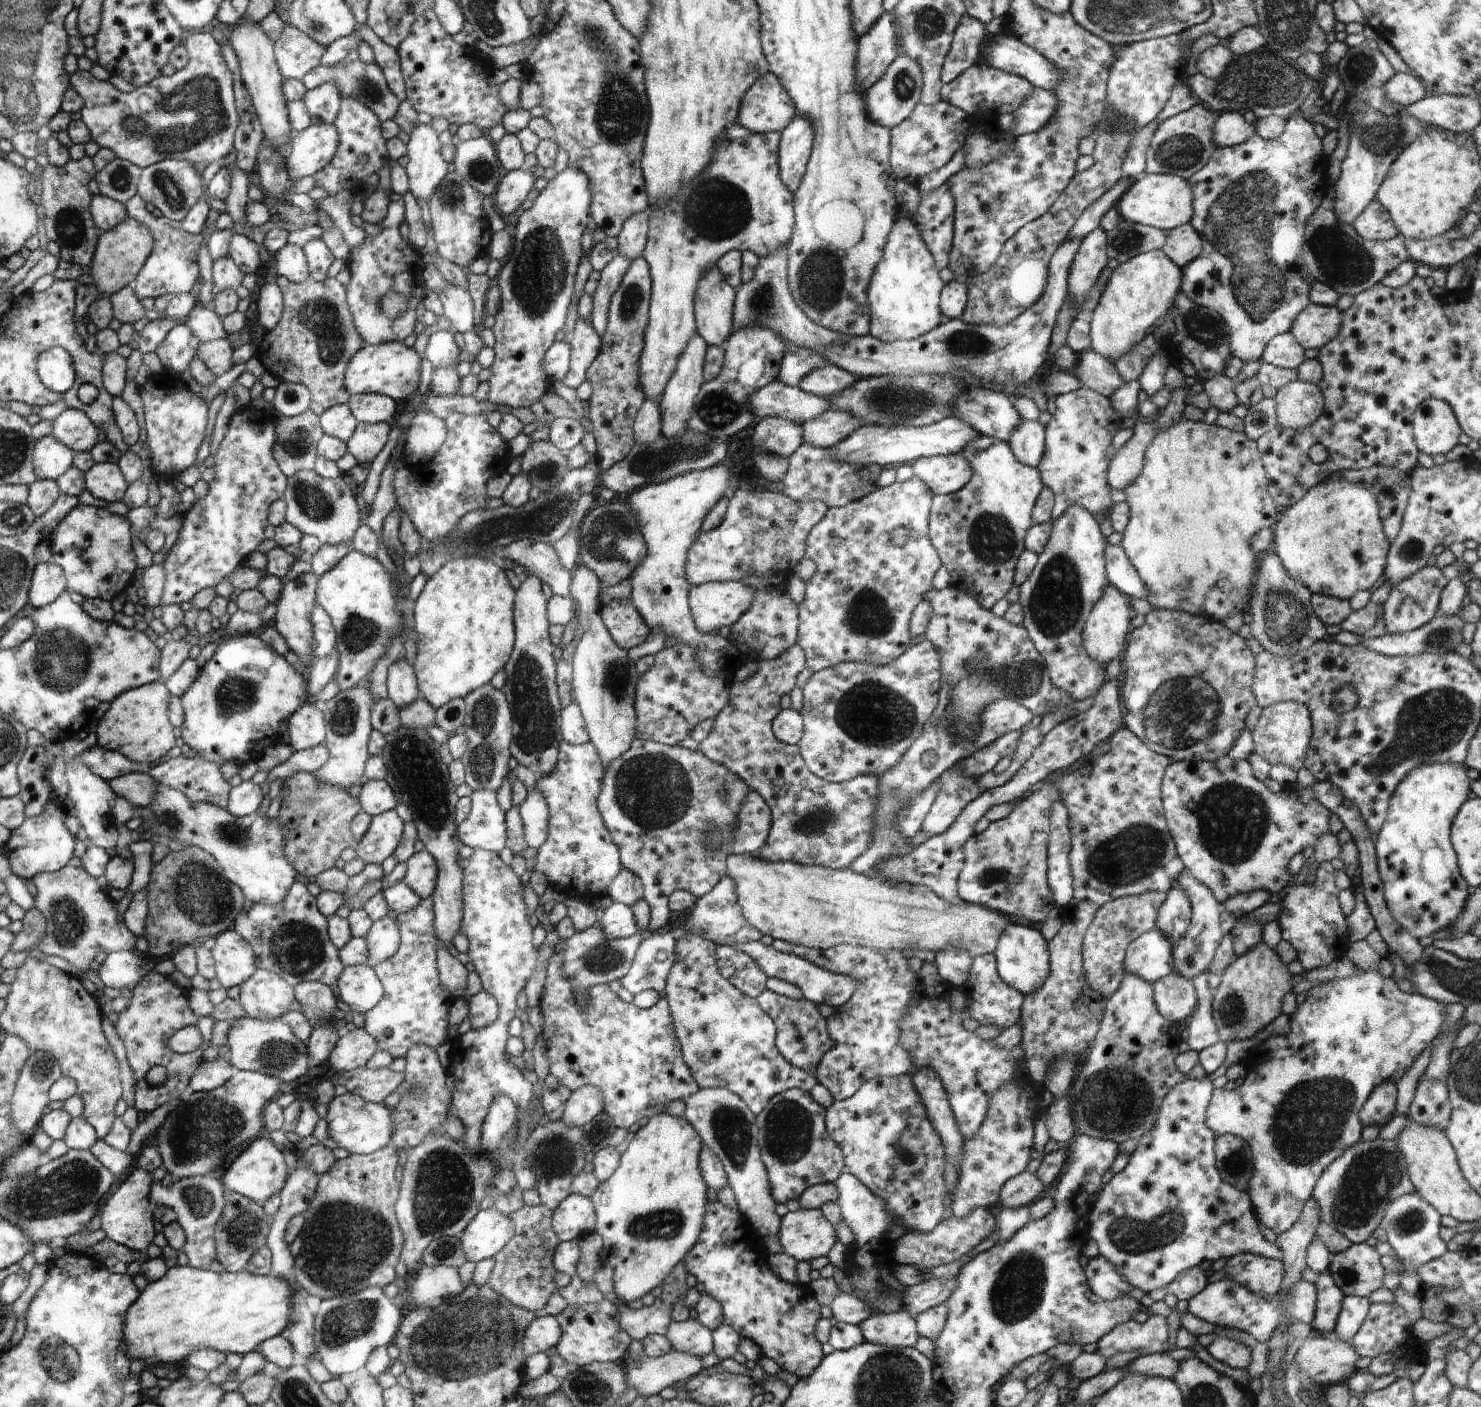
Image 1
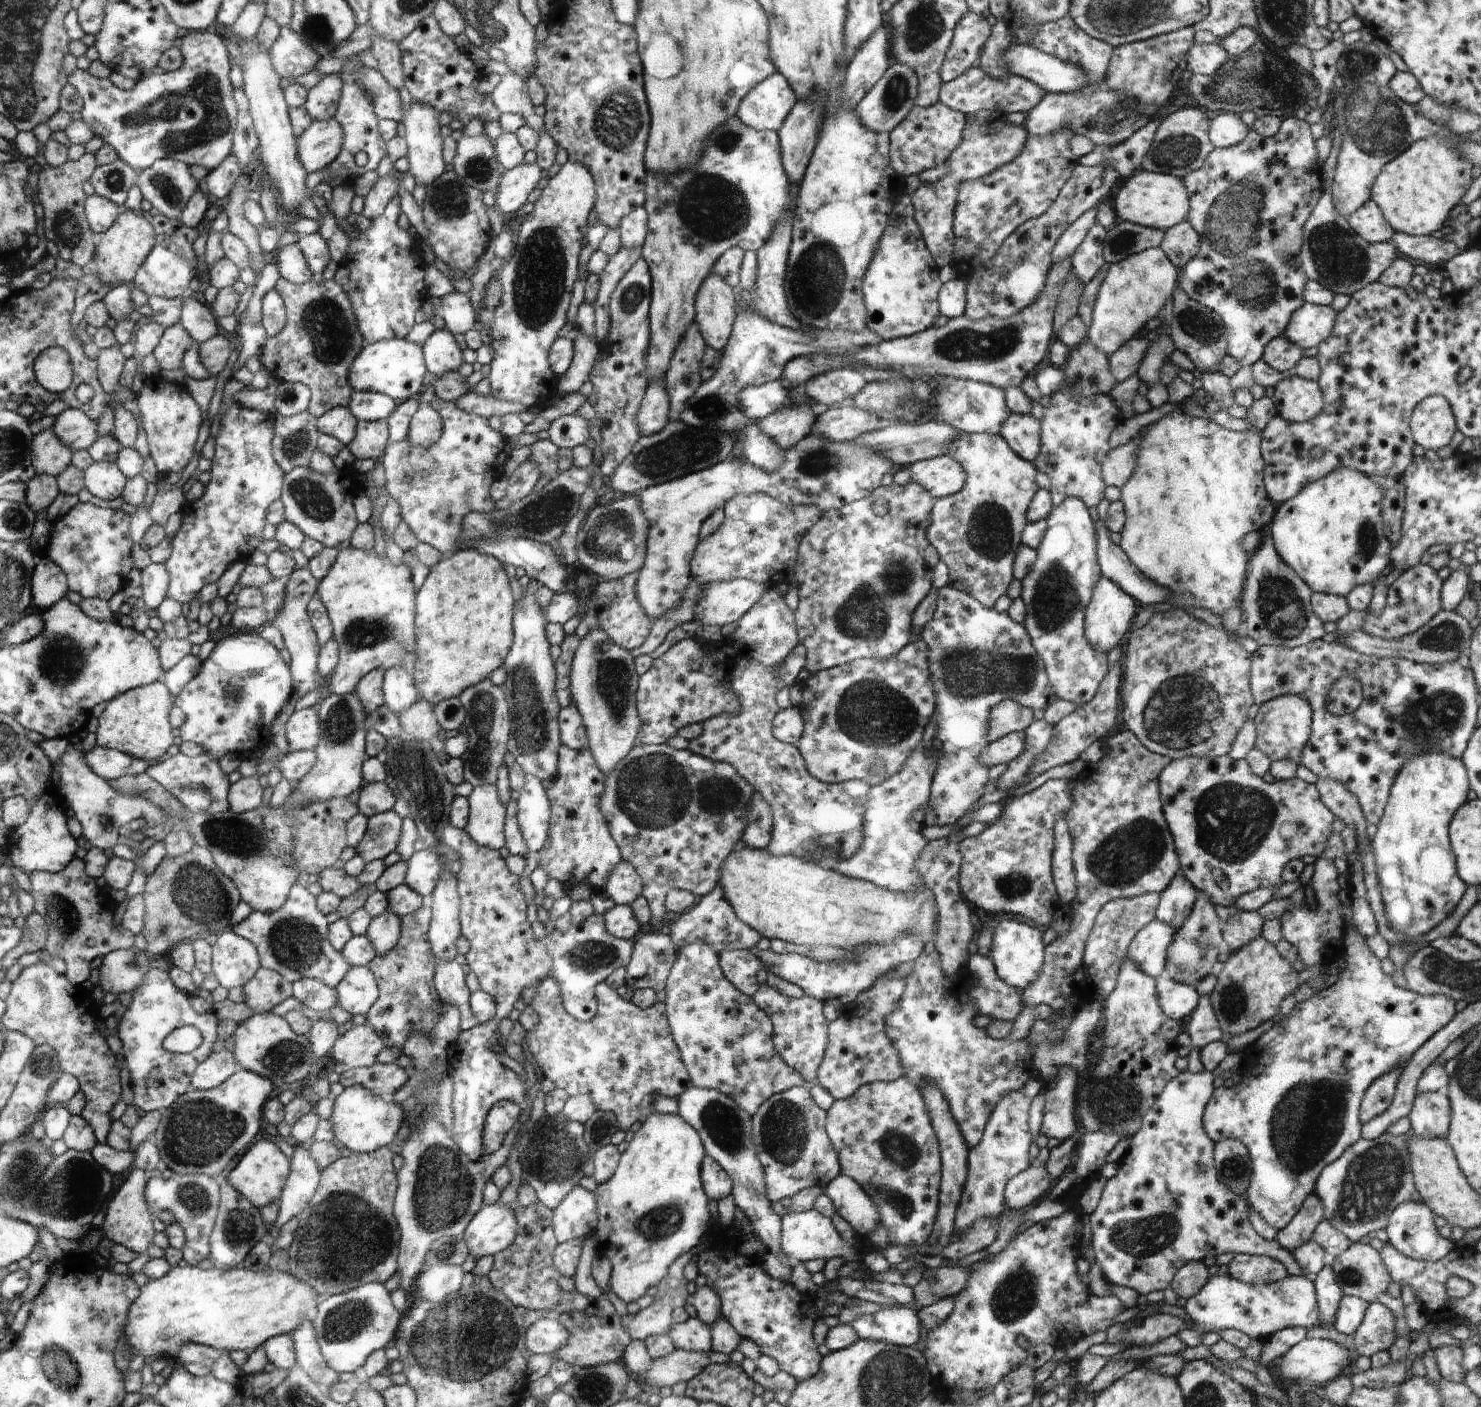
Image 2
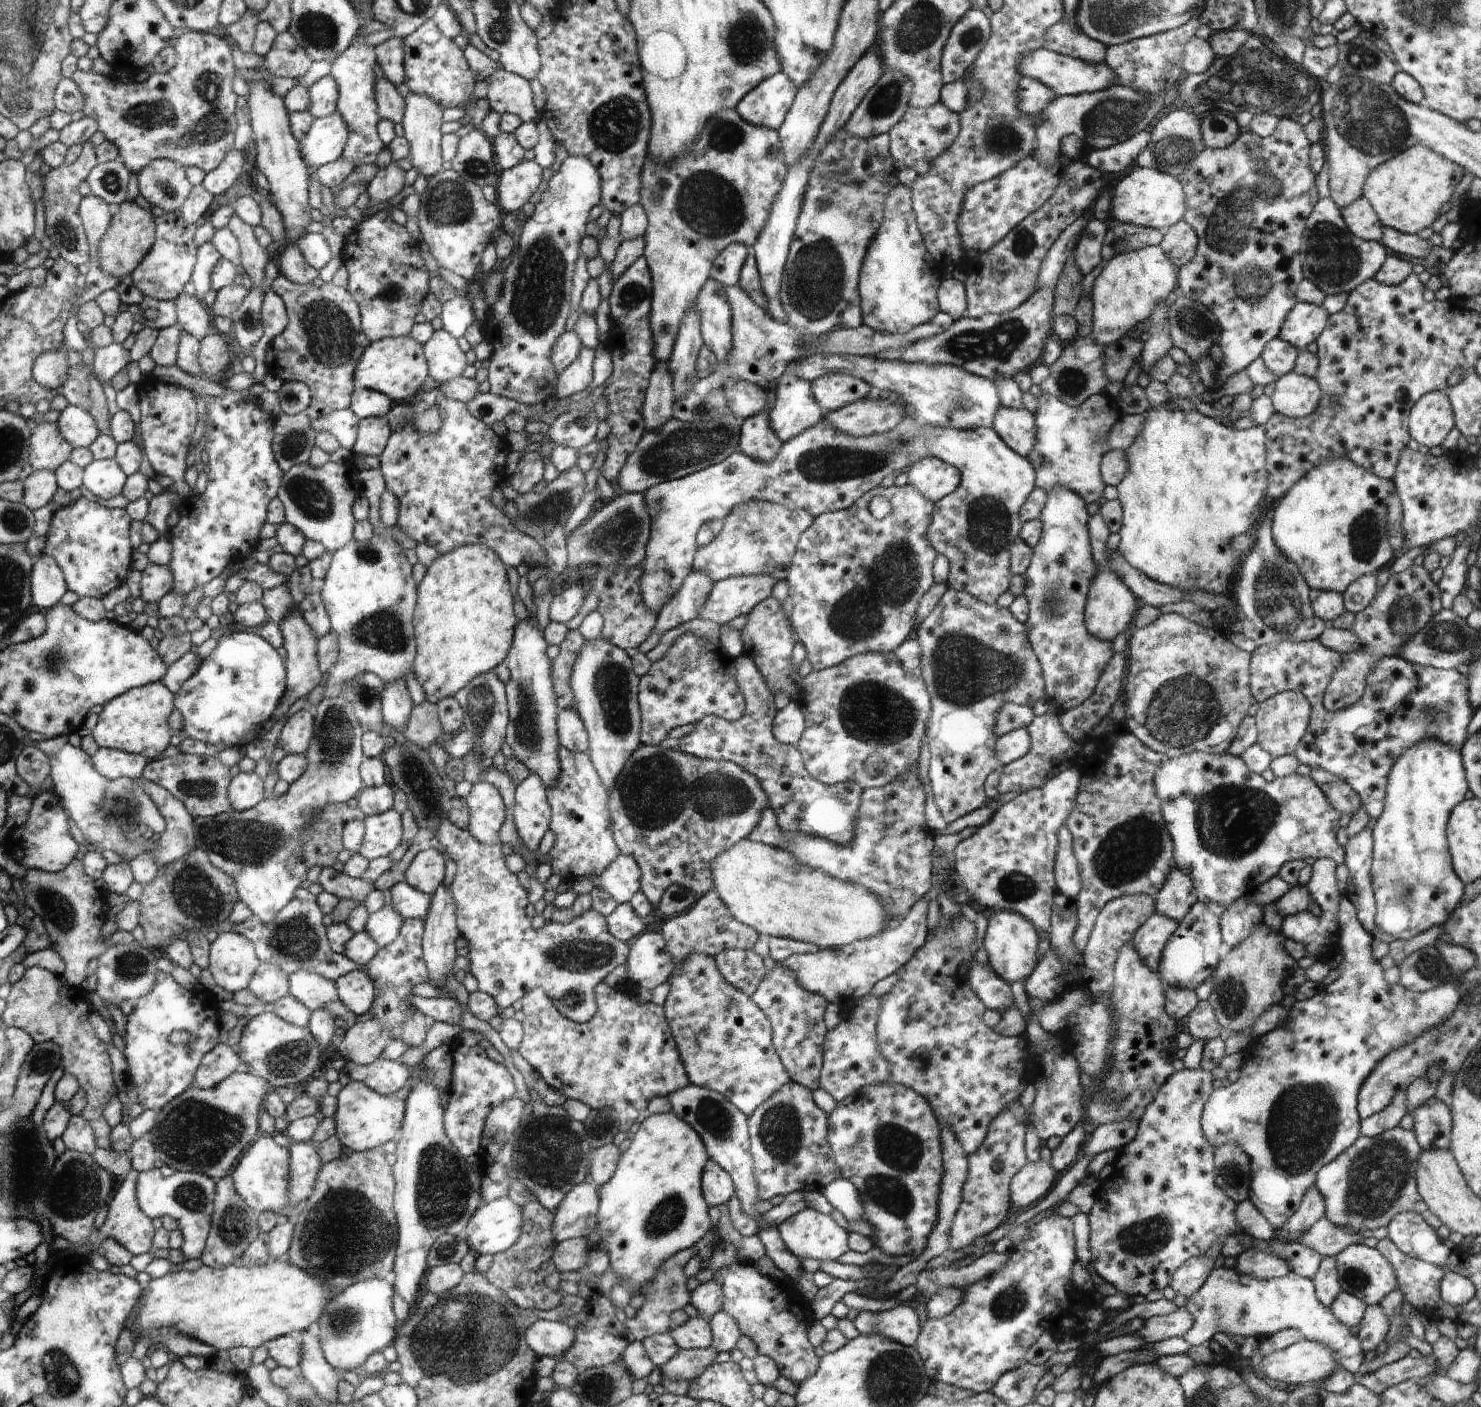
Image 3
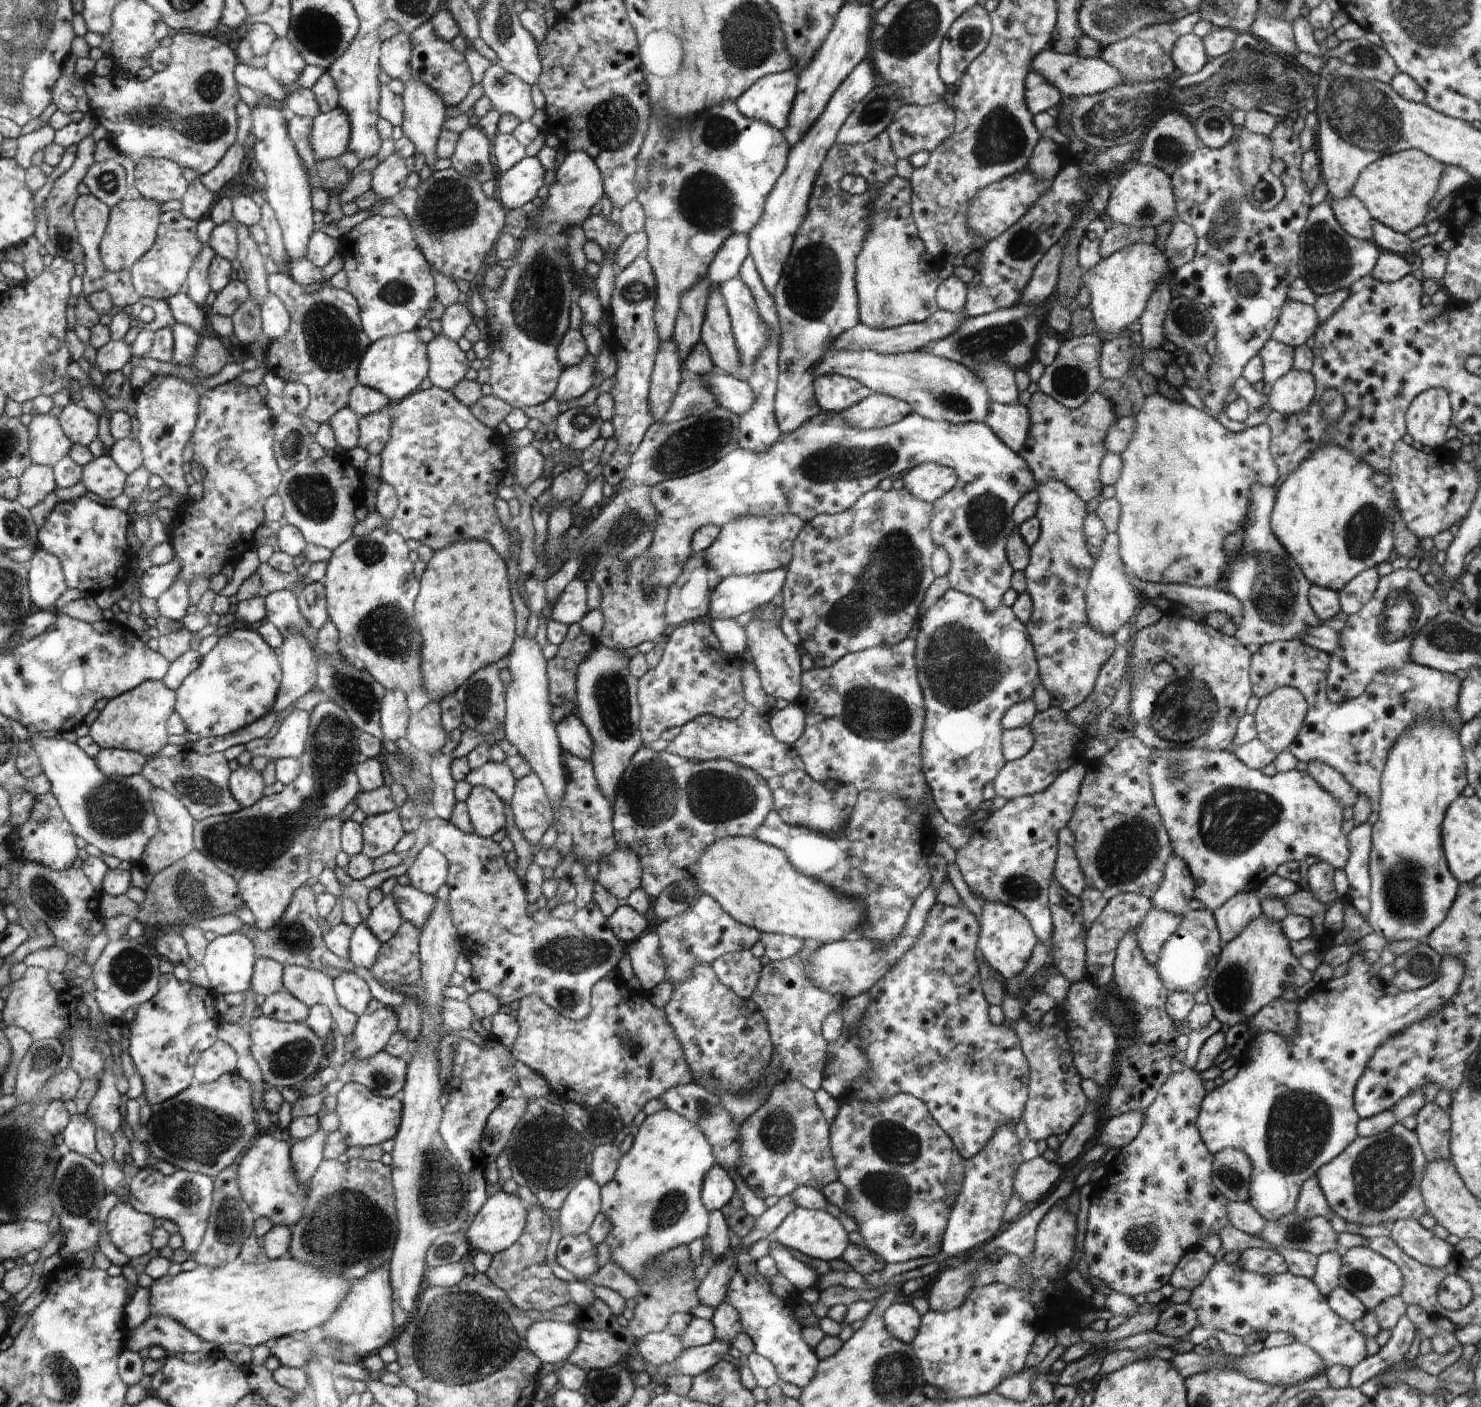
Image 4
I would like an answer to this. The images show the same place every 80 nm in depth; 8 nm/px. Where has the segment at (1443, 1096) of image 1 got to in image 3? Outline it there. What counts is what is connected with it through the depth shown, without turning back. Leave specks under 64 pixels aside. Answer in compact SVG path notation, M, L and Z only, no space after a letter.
M1432 1097L1412 1112L1412 1132L1421 1150L1448 1149L1451 1141L1451 1110L1449 1102Z

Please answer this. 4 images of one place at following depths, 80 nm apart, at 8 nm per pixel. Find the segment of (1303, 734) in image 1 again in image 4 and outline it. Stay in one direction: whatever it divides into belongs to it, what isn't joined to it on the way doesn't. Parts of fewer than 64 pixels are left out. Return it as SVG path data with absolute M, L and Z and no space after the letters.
M1281 687L1260 699L1254 715L1257 738L1275 753L1286 751L1300 732L1308 712L1305 696L1293 687Z

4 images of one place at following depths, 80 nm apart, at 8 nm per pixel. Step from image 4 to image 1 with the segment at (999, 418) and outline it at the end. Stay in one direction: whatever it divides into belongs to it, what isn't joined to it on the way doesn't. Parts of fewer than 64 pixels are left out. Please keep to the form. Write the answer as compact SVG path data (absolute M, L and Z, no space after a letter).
M1021 420L1018 428L1011 432L1007 443L1016 460L1023 465L1037 468L1046 448L1045 426L1039 421Z

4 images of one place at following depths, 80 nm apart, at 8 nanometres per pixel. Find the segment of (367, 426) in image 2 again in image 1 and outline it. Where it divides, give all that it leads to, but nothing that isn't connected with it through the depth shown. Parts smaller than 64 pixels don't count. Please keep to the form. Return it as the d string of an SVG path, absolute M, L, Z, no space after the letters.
M359 422L354 434L347 440L347 451L354 456L357 464L370 464L388 442L391 424Z

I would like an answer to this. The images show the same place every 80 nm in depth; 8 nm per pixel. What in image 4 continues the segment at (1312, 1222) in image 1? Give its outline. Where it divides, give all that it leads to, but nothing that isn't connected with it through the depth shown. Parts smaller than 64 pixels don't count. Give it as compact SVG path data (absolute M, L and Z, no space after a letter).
M1311 1176L1300 1189L1295 1214L1301 1219L1311 1219L1312 1217L1327 1218L1333 1229L1339 1235L1341 1232L1348 1232L1348 1224L1344 1219L1335 1215L1319 1185L1319 1179Z

